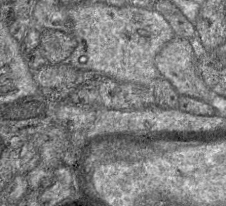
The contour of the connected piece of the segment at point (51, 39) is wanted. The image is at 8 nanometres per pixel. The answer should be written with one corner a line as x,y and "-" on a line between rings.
52,29
41,30
38,49
49,64
67,62
76,46
77,40
73,34

